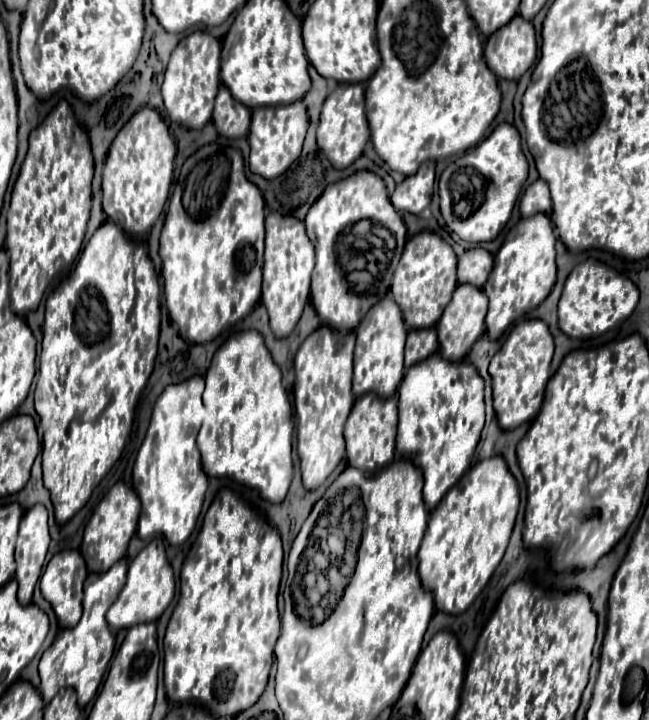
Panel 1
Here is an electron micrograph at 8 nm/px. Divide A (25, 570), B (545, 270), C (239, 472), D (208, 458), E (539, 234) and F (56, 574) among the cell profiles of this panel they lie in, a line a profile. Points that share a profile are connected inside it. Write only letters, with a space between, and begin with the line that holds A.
A
B E
C D
F

